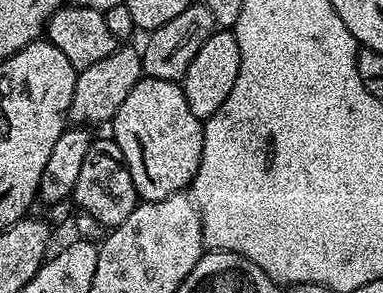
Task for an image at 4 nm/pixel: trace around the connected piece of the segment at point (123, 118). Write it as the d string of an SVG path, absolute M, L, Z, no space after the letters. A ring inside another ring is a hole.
M144 77L136 85L132 85L132 93L124 97L120 109L116 109L114 114L112 138L120 149L122 161L132 177L132 185L136 189L139 200L147 203L160 201L164 197L185 192L193 184L202 160L203 126L203 120L196 118L192 109L188 109L188 101L178 83Z

